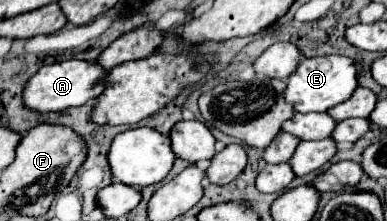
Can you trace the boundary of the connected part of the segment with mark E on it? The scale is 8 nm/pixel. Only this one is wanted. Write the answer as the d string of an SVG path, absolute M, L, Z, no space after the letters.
M325 55L325 57L303 59L297 65L297 69L289 75L283 95L285 101L293 105L293 109L299 113L311 113L311 111L321 113L333 105L347 101L355 89L357 89L357 71L351 59L343 55Z

